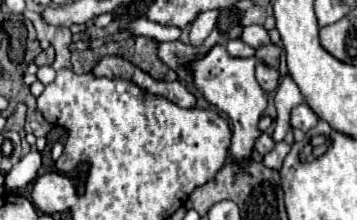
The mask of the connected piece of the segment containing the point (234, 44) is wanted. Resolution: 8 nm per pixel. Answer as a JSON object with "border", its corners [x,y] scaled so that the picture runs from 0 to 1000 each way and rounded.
{"border":[[[650,177],[650,186],[639,186],[633,195],[633,223],[639,223],[639,241],[650,250],[650,259],[711,259],[711,223],[706,214],[695,214],[678,177]]]}

